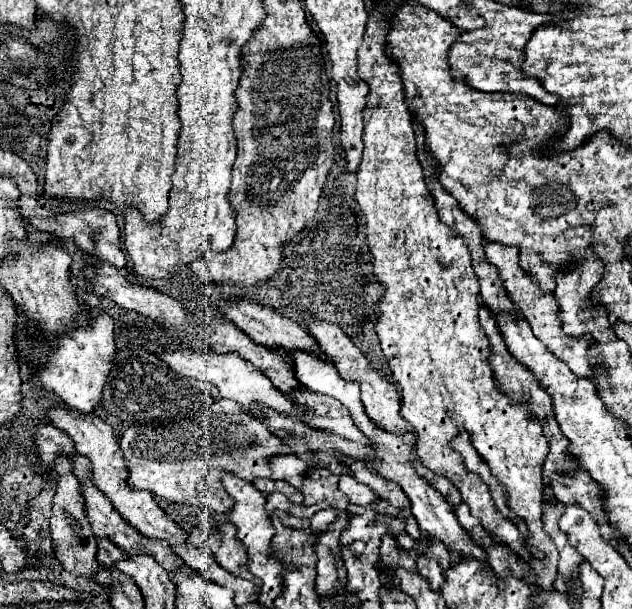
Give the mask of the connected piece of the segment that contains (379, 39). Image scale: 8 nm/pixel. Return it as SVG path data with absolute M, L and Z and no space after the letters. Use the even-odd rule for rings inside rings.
M366 28L362 46L358 48L358 76L370 86L368 104L364 110L364 152L362 162L358 168L358 186L356 186L356 200L366 216L366 236L368 248L374 256L374 274L386 286L382 298L382 316L378 320L376 332L382 344L382 352L388 360L392 370L394 382L402 394L402 408L400 414L408 420L416 430L416 454L420 462L430 468L434 474L450 478L460 494L462 500L470 506L472 516L478 516L482 526L496 536L496 542L508 544L520 558L532 564L540 588L552 588L552 582L558 574L558 550L550 536L542 528L542 464L548 454L548 440L542 436L542 426L536 418L530 416L526 406L512 404L504 392L500 392L494 384L492 370L488 364L490 346L488 338L482 336L482 326L478 322L478 278L472 270L470 252L466 244L436 216L436 206L430 196L430 190L424 182L424 170L416 156L416 140L414 128L410 120L408 108L404 108L404 90L400 88L400 76L396 76L396 66L384 54L386 46L386 30ZM460 430L470 432L470 440L476 452L486 460L492 474L508 488L508 506L514 516L524 518L528 524L528 536L520 536L516 524L502 516L490 498L488 486L482 484L480 476L472 474L460 454L448 448L452 436ZM524 540L544 550L546 558L544 564L534 560L530 552L524 548Z

